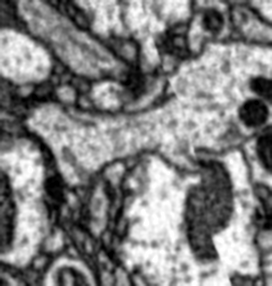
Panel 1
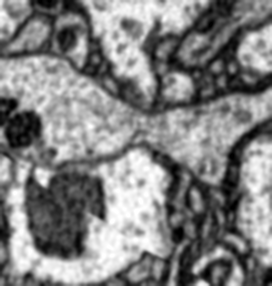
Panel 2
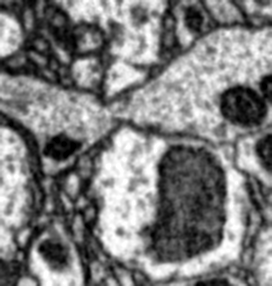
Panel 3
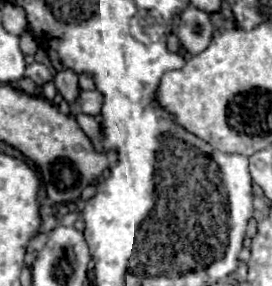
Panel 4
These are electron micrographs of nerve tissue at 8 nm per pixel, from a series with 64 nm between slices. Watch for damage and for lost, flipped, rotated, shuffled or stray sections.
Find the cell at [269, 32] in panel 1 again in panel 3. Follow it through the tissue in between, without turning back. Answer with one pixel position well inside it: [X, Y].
[222, 10]

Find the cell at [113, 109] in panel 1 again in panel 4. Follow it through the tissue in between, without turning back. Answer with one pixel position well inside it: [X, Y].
[91, 103]

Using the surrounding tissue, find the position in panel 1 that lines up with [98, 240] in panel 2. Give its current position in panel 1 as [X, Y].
[168, 257]

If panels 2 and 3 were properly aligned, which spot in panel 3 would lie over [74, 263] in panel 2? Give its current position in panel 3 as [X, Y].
[179, 256]

